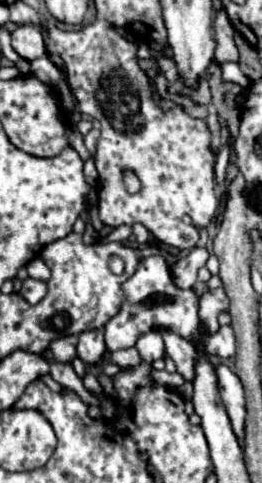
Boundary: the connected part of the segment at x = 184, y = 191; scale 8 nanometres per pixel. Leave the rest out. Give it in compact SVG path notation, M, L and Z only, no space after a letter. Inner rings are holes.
M95 20L81 30L59 30L47 26L47 52L59 54L65 60L67 82L77 98L79 110L101 122L101 138L97 142L95 164L99 172L99 218L105 226L117 228L121 224L133 226L135 222L147 226L147 230L165 246L177 250L193 250L199 242L199 230L207 228L217 212L215 194L215 154L209 148L209 130L203 120L189 118L179 106L169 112L161 112L155 100L155 90L149 78L137 64L137 46L123 38L109 22ZM123 168L135 170L141 180L139 194L125 196L121 172ZM183 216L191 218L191 224L183 222Z

